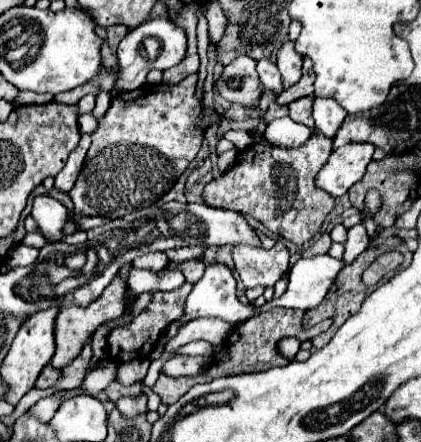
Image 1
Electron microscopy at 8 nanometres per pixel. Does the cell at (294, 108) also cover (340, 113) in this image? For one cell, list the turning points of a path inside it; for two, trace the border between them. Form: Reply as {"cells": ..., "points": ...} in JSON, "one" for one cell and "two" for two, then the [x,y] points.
{"cells":"two","points":[[314,130],[312,106],[315,102],[316,97]]}

